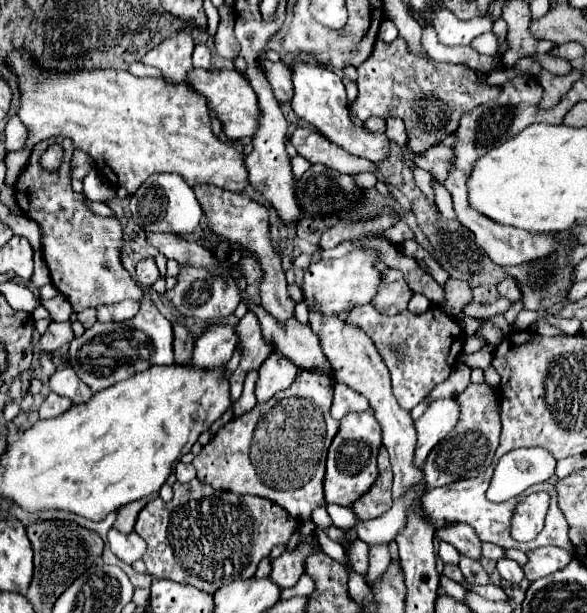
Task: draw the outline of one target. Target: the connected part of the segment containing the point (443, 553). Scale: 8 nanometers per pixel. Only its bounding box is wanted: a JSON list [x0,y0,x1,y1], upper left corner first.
[439,542,459,564]

